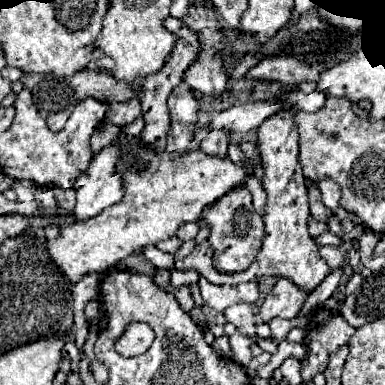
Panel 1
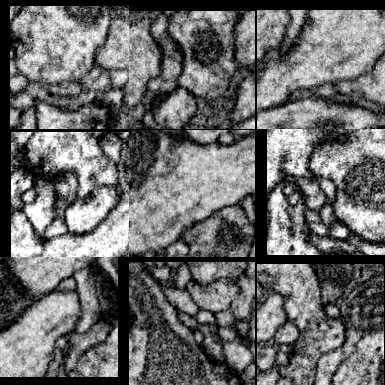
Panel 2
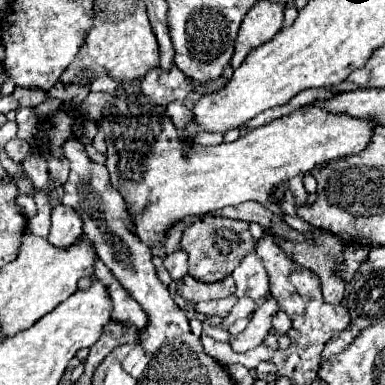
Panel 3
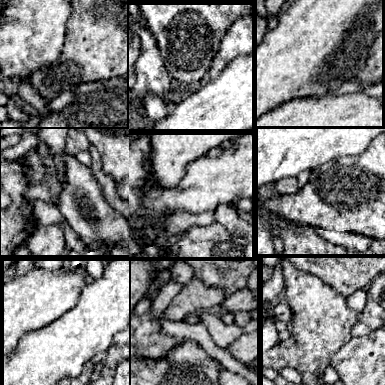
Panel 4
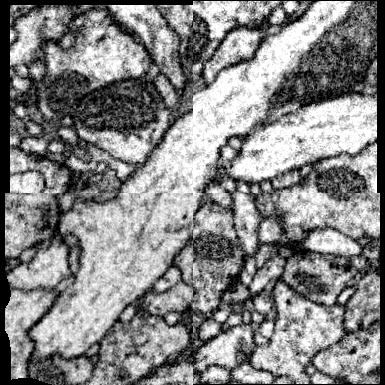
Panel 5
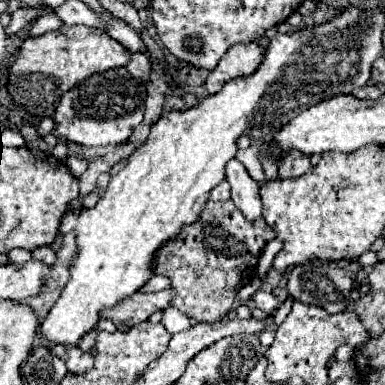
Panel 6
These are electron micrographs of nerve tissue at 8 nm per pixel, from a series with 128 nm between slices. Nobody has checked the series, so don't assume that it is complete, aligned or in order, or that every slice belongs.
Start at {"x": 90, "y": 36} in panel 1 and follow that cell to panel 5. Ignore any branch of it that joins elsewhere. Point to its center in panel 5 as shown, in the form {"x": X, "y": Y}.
{"x": 46, "y": 24}

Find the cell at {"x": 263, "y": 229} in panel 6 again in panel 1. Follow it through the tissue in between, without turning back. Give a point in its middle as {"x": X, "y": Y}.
{"x": 237, "y": 232}

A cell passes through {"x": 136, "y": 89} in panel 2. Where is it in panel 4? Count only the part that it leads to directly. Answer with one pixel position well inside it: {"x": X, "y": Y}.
{"x": 96, "y": 50}

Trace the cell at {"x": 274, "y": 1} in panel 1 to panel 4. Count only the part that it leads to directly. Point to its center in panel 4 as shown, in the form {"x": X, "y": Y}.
{"x": 244, "y": 38}

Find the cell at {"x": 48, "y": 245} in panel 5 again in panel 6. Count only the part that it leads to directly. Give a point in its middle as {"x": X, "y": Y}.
{"x": 15, "y": 282}

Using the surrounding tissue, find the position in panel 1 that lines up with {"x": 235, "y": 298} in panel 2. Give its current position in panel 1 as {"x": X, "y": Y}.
{"x": 242, "y": 291}

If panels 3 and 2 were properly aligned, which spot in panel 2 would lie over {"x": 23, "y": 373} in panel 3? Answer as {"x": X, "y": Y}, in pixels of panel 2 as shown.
{"x": 13, "y": 364}

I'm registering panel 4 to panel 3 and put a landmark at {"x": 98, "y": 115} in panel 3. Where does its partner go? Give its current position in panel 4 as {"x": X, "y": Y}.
{"x": 88, "y": 114}

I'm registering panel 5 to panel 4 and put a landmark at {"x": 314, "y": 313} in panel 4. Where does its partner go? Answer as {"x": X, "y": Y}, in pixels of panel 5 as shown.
{"x": 294, "y": 311}

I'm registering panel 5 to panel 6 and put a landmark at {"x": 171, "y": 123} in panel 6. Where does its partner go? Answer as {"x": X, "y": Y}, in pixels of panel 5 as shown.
{"x": 181, "y": 128}

